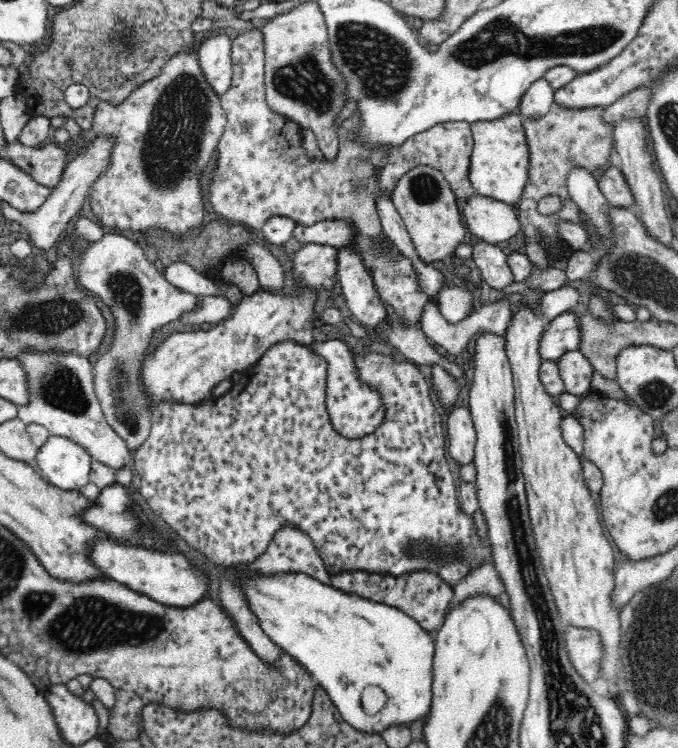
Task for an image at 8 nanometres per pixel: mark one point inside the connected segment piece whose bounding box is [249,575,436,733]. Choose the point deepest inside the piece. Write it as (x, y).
(347, 642)

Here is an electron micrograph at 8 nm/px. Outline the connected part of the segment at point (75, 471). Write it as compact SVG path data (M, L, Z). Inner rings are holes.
M51 434L37 448L32 464L57 489L77 491L90 482L91 460L86 449L71 438Z

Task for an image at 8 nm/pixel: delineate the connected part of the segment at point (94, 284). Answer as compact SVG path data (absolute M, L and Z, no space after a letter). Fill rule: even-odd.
M106 233L100 242L88 246L86 257L80 261L80 282L110 306L117 321L117 334L108 354L102 354L94 367L95 391L108 423L135 450L144 444L151 431L152 414L144 412L144 397L138 385L138 370L149 339L164 324L202 309L203 297L167 282L146 259L138 242L116 233Z

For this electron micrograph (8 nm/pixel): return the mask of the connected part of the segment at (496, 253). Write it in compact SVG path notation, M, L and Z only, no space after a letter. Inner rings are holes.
M482 240L475 244L473 250L473 259L481 270L483 281L501 294L512 288L512 284L516 284L516 277L507 262L508 254L508 251L500 249L497 245Z

